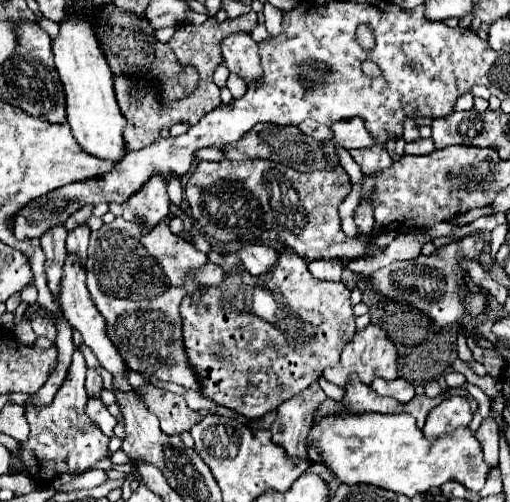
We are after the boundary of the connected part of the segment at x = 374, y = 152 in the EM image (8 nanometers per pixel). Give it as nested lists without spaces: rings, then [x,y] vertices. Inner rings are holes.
[[[375,144],[371,148],[361,148],[361,150],[353,150],[349,152],[353,156],[353,160],[361,166],[363,174],[375,174],[383,168],[389,168],[389,164],[393,164],[391,156],[387,154],[383,144]]]

